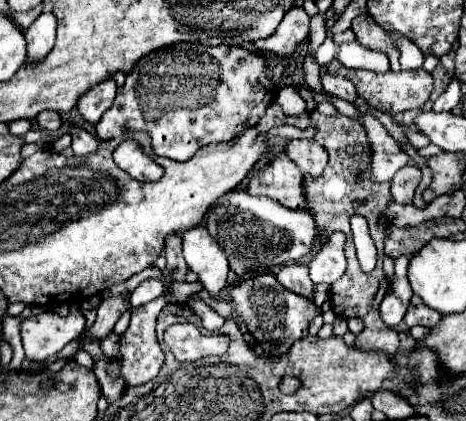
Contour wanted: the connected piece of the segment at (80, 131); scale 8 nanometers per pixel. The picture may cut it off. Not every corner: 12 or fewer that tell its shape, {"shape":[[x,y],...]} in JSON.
{"shape":[[69,124],[71,148],[87,156],[99,146],[97,138],[77,124]]}

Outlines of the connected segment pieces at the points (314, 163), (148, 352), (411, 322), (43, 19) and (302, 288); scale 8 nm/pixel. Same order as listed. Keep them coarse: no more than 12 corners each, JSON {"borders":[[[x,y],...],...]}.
{"borders":[[[289,140],[285,154],[301,172],[319,176],[325,150],[313,140]],[[171,282],[169,294],[131,310],[117,361],[125,386],[153,380],[165,360],[155,322],[201,282]],[[425,304],[409,306],[405,324],[433,328],[441,314]],[[43,12],[27,30],[29,60],[45,58],[55,42],[57,18]],[[305,264],[283,266],[277,280],[291,292],[313,296]]]}

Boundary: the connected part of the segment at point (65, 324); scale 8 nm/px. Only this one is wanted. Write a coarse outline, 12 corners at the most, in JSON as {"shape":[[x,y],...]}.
{"shape":[[41,312],[21,320],[25,356],[45,362],[79,338],[85,316]]}

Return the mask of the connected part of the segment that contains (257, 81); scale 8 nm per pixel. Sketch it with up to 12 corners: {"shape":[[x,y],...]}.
{"shape":[[243,46],[143,56],[95,124],[157,156],[229,142],[273,102]]}

